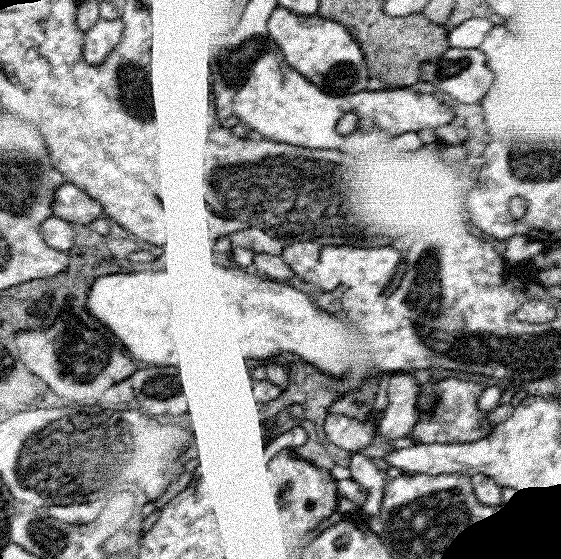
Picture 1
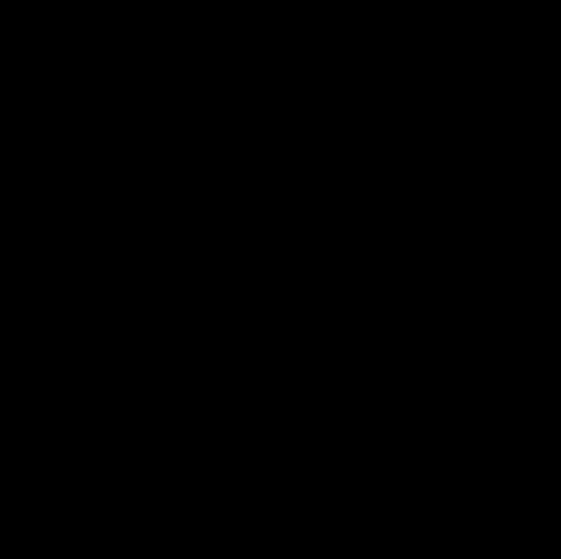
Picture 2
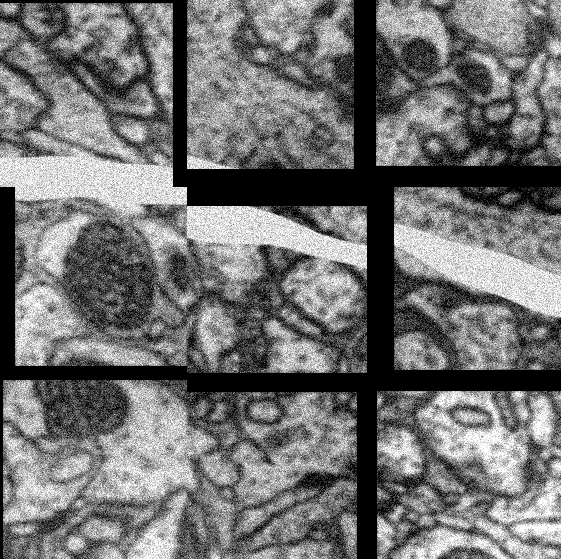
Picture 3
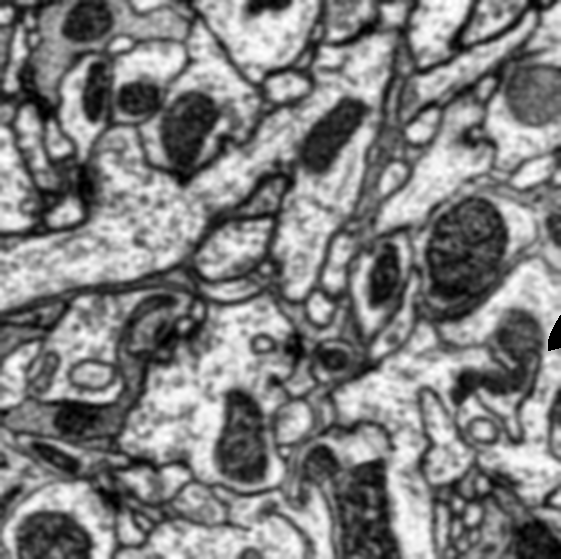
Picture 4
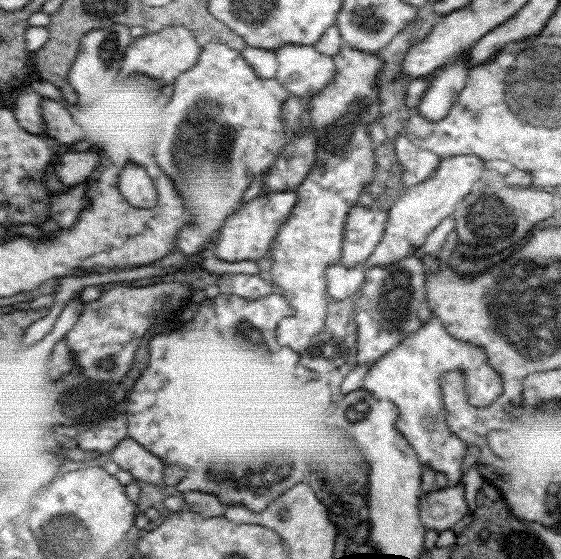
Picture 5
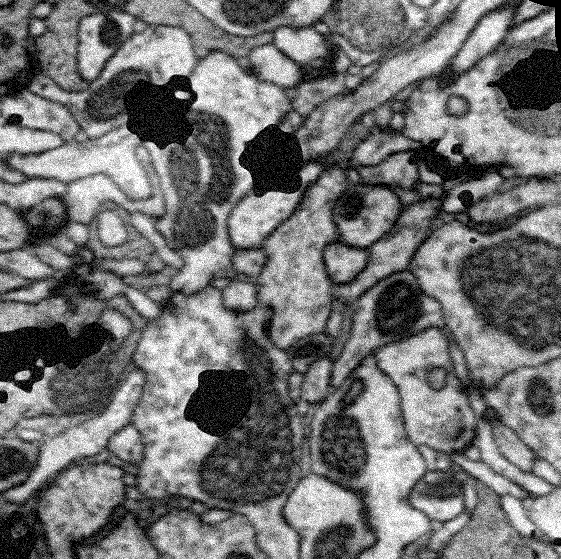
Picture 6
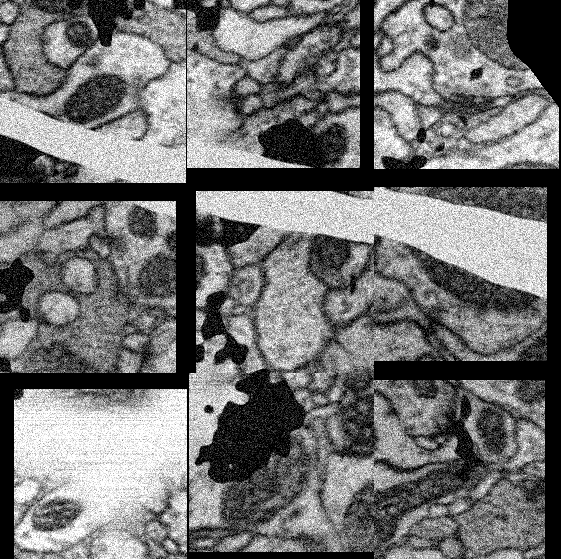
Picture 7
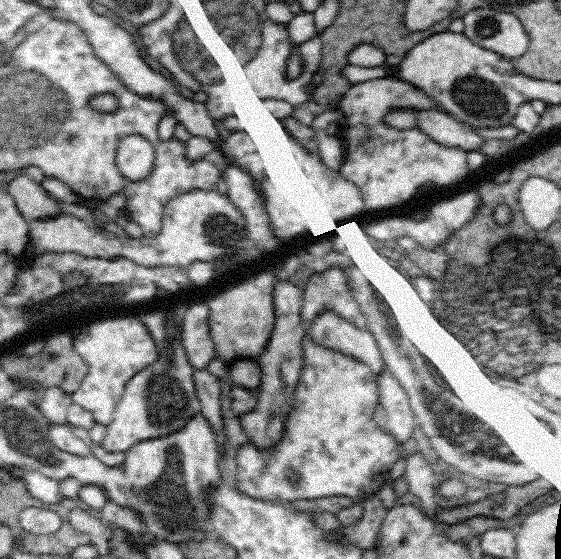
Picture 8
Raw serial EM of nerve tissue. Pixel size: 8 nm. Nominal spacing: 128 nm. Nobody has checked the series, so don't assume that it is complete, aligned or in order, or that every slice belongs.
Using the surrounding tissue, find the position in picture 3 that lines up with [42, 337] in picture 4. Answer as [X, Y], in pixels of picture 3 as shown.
[533, 348]

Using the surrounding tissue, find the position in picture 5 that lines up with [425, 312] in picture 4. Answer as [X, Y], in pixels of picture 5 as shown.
[441, 305]

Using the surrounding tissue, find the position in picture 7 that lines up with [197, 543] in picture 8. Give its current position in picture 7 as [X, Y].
[360, 532]

